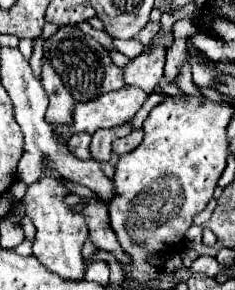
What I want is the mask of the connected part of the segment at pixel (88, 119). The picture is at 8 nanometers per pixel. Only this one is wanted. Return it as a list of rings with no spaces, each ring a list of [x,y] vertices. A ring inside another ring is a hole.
[[[125,86],[121,90],[107,92],[93,102],[75,104],[73,126],[57,126],[57,132],[63,140],[67,140],[69,136],[79,132],[93,134],[99,128],[123,126],[141,110],[147,98],[147,92],[135,86]]]

